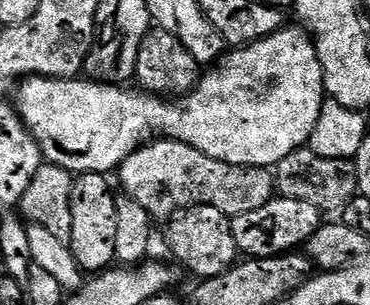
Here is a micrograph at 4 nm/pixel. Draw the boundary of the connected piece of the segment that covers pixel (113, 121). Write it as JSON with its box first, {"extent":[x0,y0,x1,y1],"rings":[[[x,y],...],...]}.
{"extent":[17,24,325,176],"rings":[[[291,24],[284,25],[283,29],[278,30],[277,32],[273,32],[269,36],[265,36],[261,40],[257,40],[256,42],[250,42],[248,46],[240,46],[238,48],[232,49],[230,52],[224,53],[223,57],[219,59],[218,62],[214,63],[200,77],[199,82],[195,86],[194,90],[188,92],[188,94],[176,97],[174,100],[168,100],[163,96],[156,96],[150,92],[144,92],[142,89],[134,88],[135,90],[127,90],[131,88],[124,88],[119,84],[108,84],[105,82],[96,82],[94,80],[82,80],[83,82],[79,82],[80,80],[76,80],[75,78],[40,78],[38,76],[32,76],[26,81],[22,83],[23,86],[19,90],[19,102],[17,101],[17,109],[19,112],[19,117],[21,121],[27,125],[27,129],[31,131],[32,136],[39,141],[39,146],[43,149],[43,157],[46,159],[50,165],[60,166],[61,168],[65,168],[66,170],[70,170],[72,175],[78,176],[81,174],[105,174],[110,175],[112,172],[118,171],[119,167],[123,165],[123,162],[126,158],[131,155],[135,150],[139,149],[141,146],[146,146],[148,142],[152,141],[156,136],[163,140],[170,140],[173,142],[184,142],[185,144],[189,144],[193,148],[197,148],[201,152],[205,152],[205,156],[213,156],[213,160],[221,160],[225,164],[237,164],[238,166],[265,166],[268,168],[274,168],[278,166],[281,160],[285,160],[285,156],[289,156],[293,152],[297,152],[298,150],[304,149],[310,143],[311,137],[313,136],[313,128],[317,128],[317,120],[321,116],[321,108],[323,107],[323,103],[325,101],[325,91],[323,89],[323,69],[321,68],[321,60],[319,59],[319,50],[315,46],[314,37],[306,29],[300,28],[298,30],[297,27],[291,26]]]}

